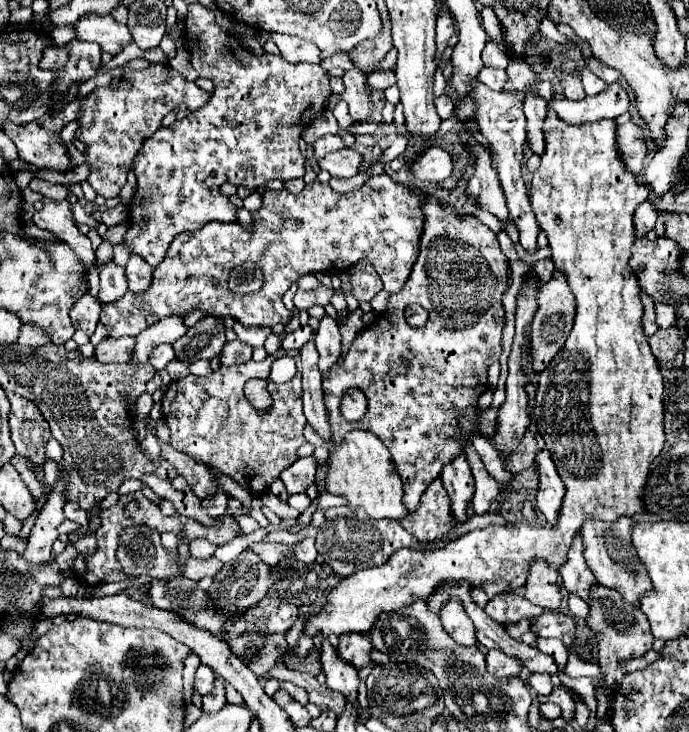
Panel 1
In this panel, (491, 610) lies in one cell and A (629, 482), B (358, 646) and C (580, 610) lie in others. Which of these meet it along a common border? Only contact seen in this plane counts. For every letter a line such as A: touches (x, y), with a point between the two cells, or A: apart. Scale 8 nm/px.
A: touches (504, 592)
B: apart
C: apart

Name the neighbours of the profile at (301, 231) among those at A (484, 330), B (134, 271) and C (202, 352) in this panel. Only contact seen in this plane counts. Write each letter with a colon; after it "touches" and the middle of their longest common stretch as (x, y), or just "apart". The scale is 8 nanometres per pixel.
A: touches (418, 250)
B: touches (147, 289)
C: touches (216, 316)

